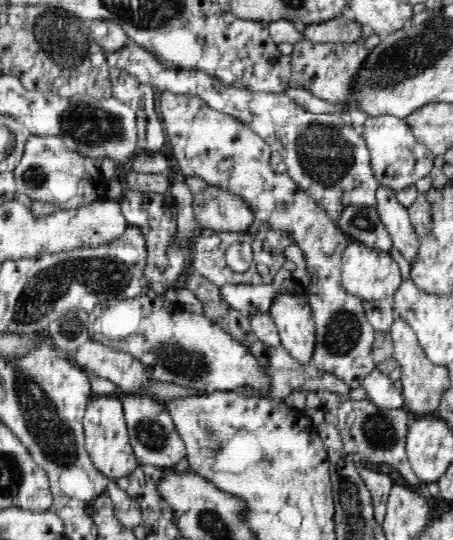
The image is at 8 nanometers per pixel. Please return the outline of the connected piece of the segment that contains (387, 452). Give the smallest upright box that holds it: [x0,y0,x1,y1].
[318,390,421,487]

